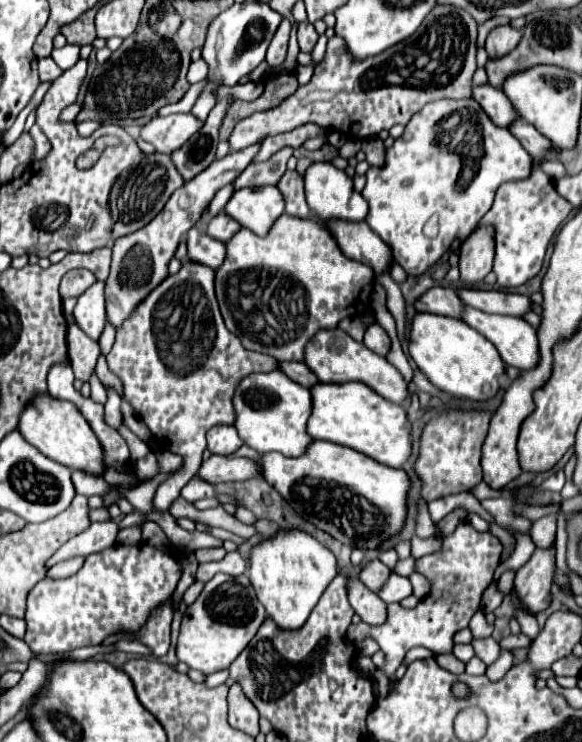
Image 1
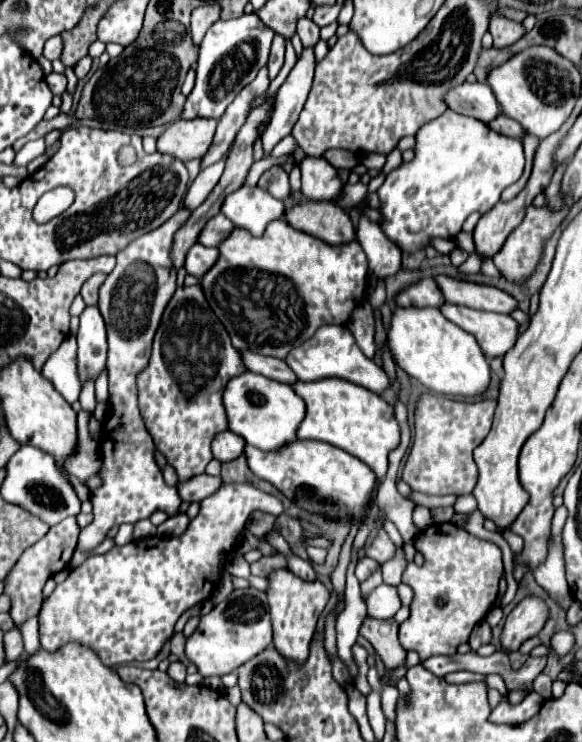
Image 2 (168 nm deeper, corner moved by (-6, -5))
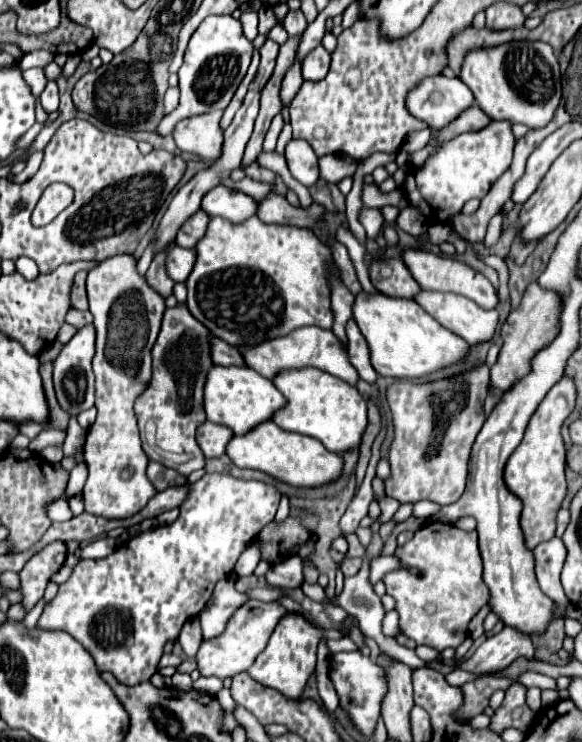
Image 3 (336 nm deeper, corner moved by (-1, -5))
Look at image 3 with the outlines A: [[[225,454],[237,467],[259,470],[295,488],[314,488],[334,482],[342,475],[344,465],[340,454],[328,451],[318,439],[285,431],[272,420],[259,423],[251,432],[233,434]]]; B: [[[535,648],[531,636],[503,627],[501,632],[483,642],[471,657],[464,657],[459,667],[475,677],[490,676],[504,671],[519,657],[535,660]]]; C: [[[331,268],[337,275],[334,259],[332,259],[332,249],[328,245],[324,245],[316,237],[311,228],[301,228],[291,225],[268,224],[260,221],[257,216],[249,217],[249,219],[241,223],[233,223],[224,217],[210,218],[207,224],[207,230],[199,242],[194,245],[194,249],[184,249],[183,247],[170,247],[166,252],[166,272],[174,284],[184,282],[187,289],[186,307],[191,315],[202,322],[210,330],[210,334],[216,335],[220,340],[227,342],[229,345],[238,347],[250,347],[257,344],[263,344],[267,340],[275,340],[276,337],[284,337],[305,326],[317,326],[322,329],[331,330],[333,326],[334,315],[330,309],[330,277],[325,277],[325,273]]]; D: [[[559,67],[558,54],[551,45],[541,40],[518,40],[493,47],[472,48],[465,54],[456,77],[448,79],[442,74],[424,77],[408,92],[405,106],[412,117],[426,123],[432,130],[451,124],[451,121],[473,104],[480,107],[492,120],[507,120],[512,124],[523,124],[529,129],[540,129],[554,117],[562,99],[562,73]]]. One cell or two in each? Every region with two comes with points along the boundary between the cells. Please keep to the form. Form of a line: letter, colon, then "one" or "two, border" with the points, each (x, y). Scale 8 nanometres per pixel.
A: one
B: one
C: two, border (194, 249), (194, 264), (185, 282)
D: two, border (457, 75), (469, 89), (474, 103)

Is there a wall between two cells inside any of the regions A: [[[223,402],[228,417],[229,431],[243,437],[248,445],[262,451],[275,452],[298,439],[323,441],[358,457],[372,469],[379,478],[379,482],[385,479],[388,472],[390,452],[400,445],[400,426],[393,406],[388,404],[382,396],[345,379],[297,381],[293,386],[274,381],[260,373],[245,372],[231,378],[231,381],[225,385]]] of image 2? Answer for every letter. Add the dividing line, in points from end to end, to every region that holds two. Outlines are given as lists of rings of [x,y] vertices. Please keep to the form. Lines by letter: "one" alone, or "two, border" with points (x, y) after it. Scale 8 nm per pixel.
A: two, border (293, 386), (293, 390), (305, 404), (303, 419), (296, 430), (298, 438)

